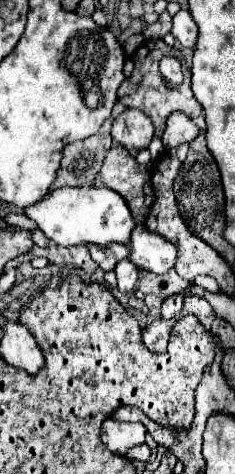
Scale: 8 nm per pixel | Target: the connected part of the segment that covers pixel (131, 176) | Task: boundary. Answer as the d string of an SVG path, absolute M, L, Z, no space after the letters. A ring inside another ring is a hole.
M114 145L106 155L106 161L104 161L100 173L96 175L94 185L108 187L108 189L120 193L124 197L128 209L132 211L136 225L144 225L146 213L148 213L148 209L144 205L146 173L148 173L148 167L138 165L134 161L134 157L128 155L126 149L122 149L120 145Z

